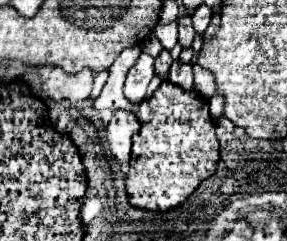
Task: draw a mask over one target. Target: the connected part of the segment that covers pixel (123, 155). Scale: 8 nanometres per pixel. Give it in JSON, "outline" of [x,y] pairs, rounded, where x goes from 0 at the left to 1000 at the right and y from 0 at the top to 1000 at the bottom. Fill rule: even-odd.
{"outline":[[[401,456],[394,490],[373,515],[373,589],[387,639],[415,672],[443,672],[456,656],[456,573],[484,539],[484,498],[449,456]]]}

